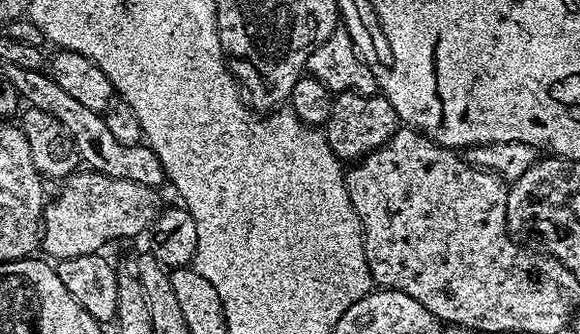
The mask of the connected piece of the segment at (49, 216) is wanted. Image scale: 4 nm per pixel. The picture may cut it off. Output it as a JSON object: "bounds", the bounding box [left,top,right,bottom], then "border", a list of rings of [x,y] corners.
{"bounds":[42,169,162,261],"border":[[[80,169],[75,173],[69,175],[67,178],[63,180],[62,186],[64,188],[61,189],[60,192],[56,195],[56,200],[49,202],[47,204],[46,210],[44,212],[44,218],[42,220],[42,251],[45,256],[51,257],[53,260],[59,261],[62,259],[69,259],[70,257],[82,257],[83,255],[95,255],[101,249],[100,247],[104,247],[107,245],[111,239],[132,239],[135,235],[140,235],[149,230],[152,224],[156,222],[156,219],[159,217],[160,212],[162,210],[162,202],[160,203],[160,199],[158,196],[157,188],[147,187],[146,185],[140,185],[138,181],[132,180],[124,180],[124,179],[115,179],[114,177],[100,175],[96,171],[91,171],[89,169]]]}

